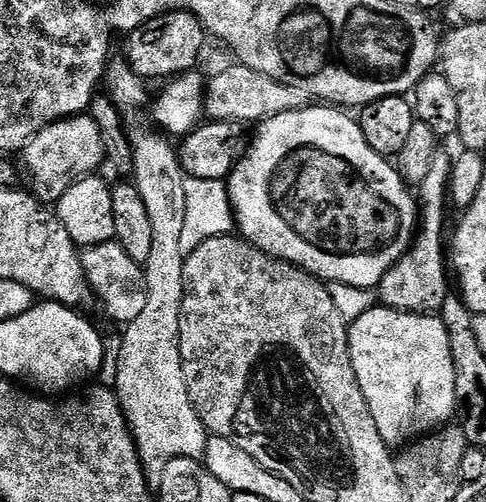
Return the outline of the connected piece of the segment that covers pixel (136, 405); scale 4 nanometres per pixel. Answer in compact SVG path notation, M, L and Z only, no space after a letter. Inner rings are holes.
M133 131L130 136L134 158L131 179L136 185L138 194L142 194L142 202L146 202L154 243L150 249L150 258L142 265L144 280L148 283L146 306L143 307L142 314L138 314L138 318L134 318L134 322L130 322L123 329L121 353L114 361L114 371L117 374L114 391L120 400L128 429L132 432L144 472L152 482L159 482L163 478L163 471L166 470L167 464L175 459L203 457L208 449L210 435L198 410L192 404L190 390L186 386L186 374L182 370L182 350L180 349L180 315L184 301L184 257L186 255L182 250L182 226L186 222L186 186L184 185L186 177L173 141L167 135L157 132L135 133Z

